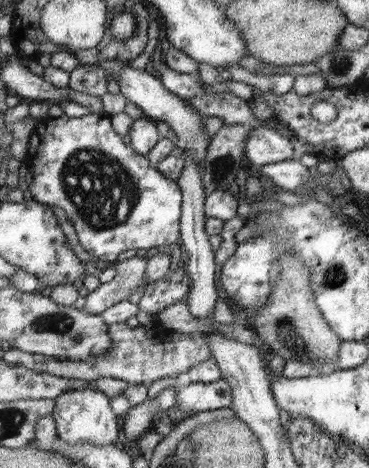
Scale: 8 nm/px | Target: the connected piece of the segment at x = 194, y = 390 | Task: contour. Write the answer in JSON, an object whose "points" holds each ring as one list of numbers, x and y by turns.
{"points":[[220,379,214,383,192,383,175,391,175,409,180,415,230,407,233,400,231,386]]}

